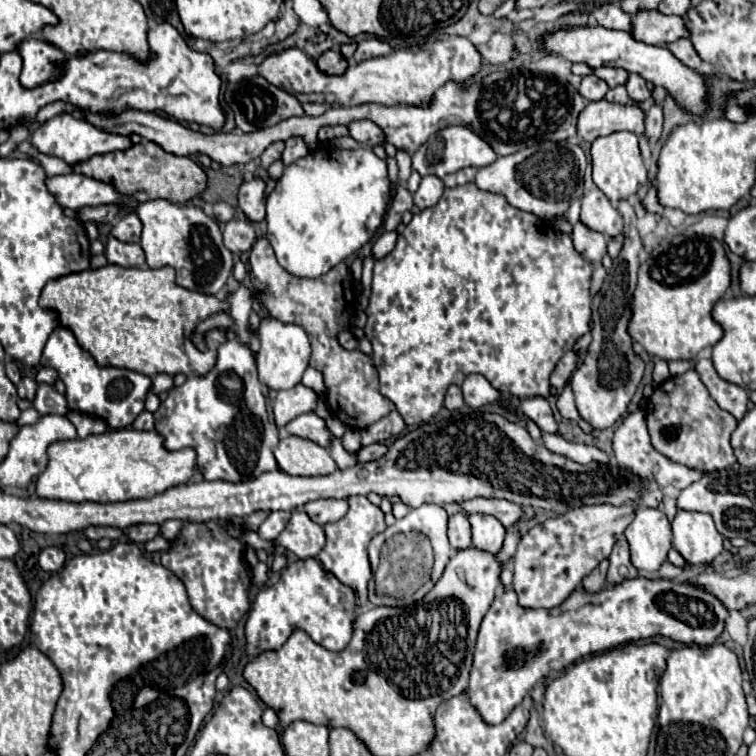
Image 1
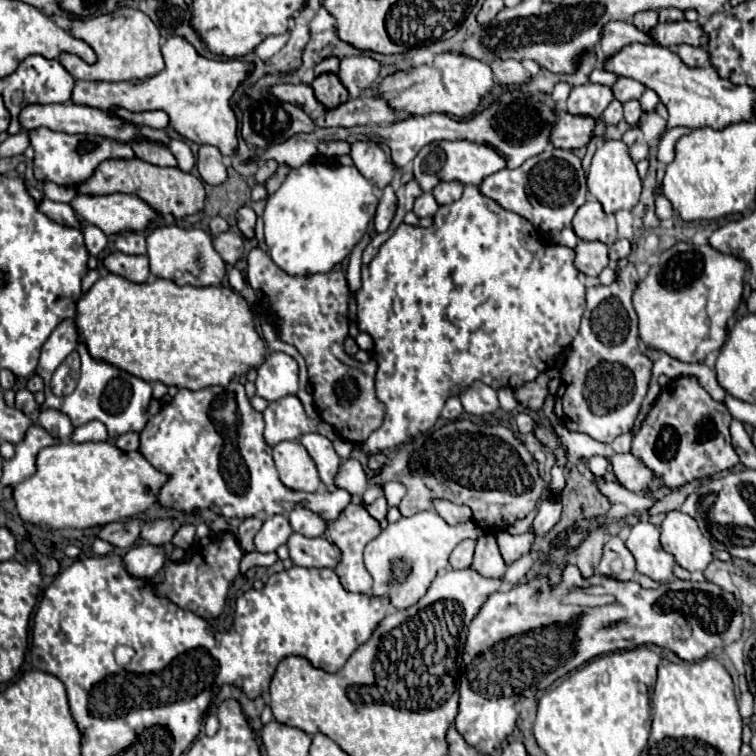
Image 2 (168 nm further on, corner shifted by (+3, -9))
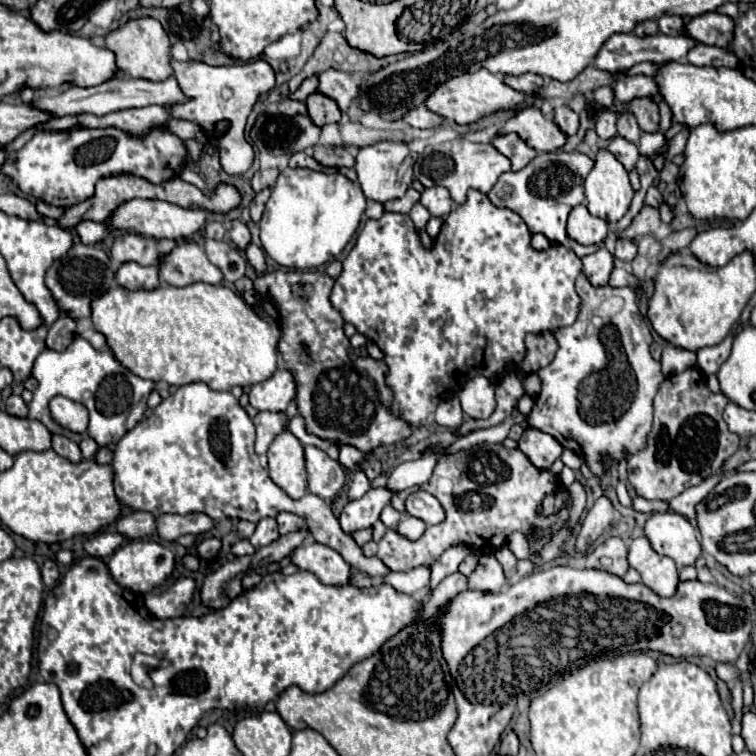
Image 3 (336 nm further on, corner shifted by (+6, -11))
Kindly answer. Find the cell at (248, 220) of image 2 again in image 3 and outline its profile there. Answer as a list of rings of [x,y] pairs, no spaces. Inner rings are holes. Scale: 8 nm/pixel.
[[[233,220],[229,236],[231,236],[231,242],[233,242],[239,250],[245,250],[245,248],[249,246],[249,242],[251,242],[251,234],[249,234],[247,226],[245,226],[241,220]]]

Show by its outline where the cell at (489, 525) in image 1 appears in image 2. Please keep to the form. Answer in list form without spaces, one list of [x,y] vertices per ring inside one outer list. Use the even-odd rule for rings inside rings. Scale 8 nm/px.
[[[484,534],[476,540],[476,552],[474,552],[472,568],[486,578],[502,578],[504,576],[506,564],[500,556],[500,550],[498,550],[494,536]]]

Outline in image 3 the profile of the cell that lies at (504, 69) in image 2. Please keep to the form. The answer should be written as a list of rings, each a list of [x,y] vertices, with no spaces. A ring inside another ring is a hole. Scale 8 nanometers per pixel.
[[[519,74],[519,76],[503,76],[503,82],[507,86],[511,86],[513,90],[525,92],[532,95],[537,87],[541,87],[544,83],[543,78],[537,74]]]

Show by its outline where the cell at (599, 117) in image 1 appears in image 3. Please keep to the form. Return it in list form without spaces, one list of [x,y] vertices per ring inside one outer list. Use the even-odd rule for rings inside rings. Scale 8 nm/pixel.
[[[533,106],[517,112],[497,134],[503,136],[509,132],[519,134],[525,140],[525,144],[529,144],[537,152],[555,152],[567,140],[567,136],[557,128],[557,124],[553,120],[547,120]]]

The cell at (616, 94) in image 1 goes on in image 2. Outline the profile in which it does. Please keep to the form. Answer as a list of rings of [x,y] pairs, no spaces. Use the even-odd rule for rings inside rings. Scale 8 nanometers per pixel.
[[[612,100],[612,102],[608,104],[608,108],[604,110],[602,118],[604,118],[606,124],[618,124],[618,122],[622,120],[622,104],[620,104],[618,100]]]

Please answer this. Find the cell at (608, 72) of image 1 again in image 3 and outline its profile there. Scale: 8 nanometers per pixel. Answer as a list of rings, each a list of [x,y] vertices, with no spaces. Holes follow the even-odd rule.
[[[625,76],[621,80],[617,80],[615,84],[615,100],[617,102],[629,102],[633,98],[641,98],[641,96],[655,96],[659,94],[657,82],[653,80],[653,76]]]

